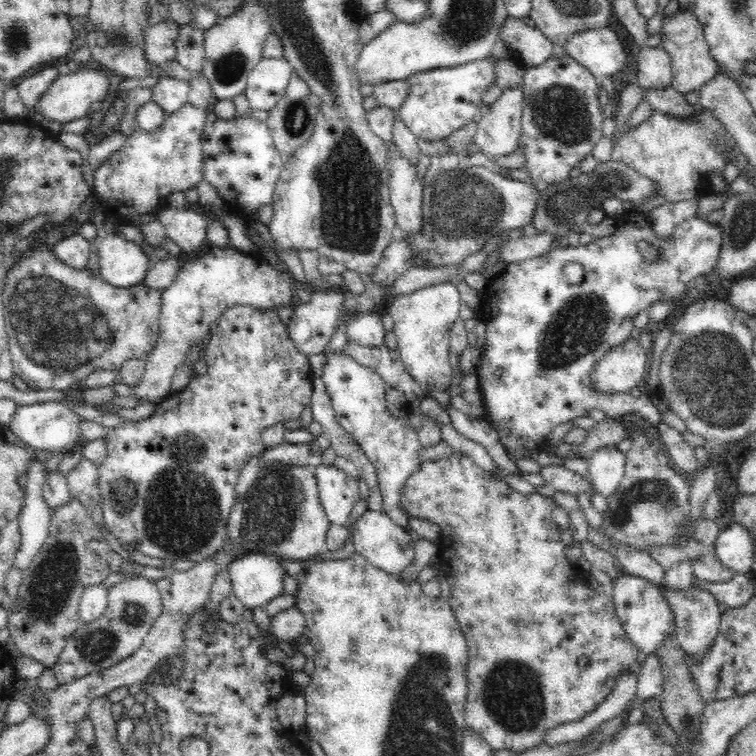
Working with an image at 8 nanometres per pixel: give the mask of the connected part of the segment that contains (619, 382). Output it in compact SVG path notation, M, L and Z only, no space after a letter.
M630 337L594 364L590 372L591 387L606 394L629 392L631 388L641 387L648 376L649 363L639 340Z

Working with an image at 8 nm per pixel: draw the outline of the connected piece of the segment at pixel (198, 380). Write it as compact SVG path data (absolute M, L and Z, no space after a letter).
M236 304L230 306L213 323L210 329L208 342L202 352L202 358L208 366L205 375L197 374L191 378L190 383L183 390L172 392L166 399L156 404L155 411L148 418L139 421L125 421L120 426L108 429L104 436L107 444L107 456L99 466L100 494L102 497L103 518L105 526L112 535L121 543L131 544L135 550L154 558L163 558L166 564L182 559L191 560L193 563L207 559L223 545L227 539L228 515L230 508L235 503L235 488L239 480L240 469L250 460L266 450L267 446L261 439L261 432L276 423L284 423L286 420L296 420L302 414L302 410L310 404L312 396L313 373L310 369L309 358L300 353L289 338L286 325L280 320L278 313L271 308L252 308L249 304Z

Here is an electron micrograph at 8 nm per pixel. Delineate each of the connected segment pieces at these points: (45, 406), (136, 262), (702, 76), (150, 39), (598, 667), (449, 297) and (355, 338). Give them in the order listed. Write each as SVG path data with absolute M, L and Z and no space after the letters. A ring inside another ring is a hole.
M48 400L30 405L17 405L8 427L22 441L34 450L73 452L83 442L80 440L80 420L83 418L72 411L68 405Z
M107 218L107 223L98 230L96 238L91 242L92 252L97 252L100 268L99 274L103 280L117 288L129 288L141 285L150 269L149 257L136 242L128 242L122 234L117 232L120 220Z
M680 9L673 16L666 15L660 30L662 44L672 61L673 76L670 86L683 95L712 80L718 74L716 61L711 57L710 47L704 36L704 27L697 21L694 13L688 9Z
M170 17L147 28L143 51L148 62L158 66L175 58L175 40L180 26Z
M453 451L448 458L442 458L442 460L425 460L414 474L408 476L409 480L400 496L400 504L408 516L423 518L440 526L441 535L436 541L440 552L436 563L451 587L448 602L468 645L469 661L466 664L466 674L470 689L465 705L466 725L468 729L482 736L494 752L507 750L522 753L540 745L544 735L556 726L578 721L596 710L596 706L600 706L610 695L622 671L638 670L640 652L628 638L622 623L616 617L616 607L610 598L610 592L595 591L590 588L590 585L584 584L574 576L576 572L572 570L573 564L565 553L566 544L560 539L559 527L552 518L552 509L556 505L553 497L538 493L520 494L510 488L504 480L496 480L490 475L490 472L478 467L471 457L458 451Z
M444 282L411 292L403 298L390 298L387 312L393 318L393 334L398 342L397 352L408 373L422 385L428 395L427 386L441 388L447 392L453 384L450 359L451 328L460 312L460 292L451 282Z
M369 311L352 318L346 325L348 341L356 342L364 347L385 345L387 334L380 314Z

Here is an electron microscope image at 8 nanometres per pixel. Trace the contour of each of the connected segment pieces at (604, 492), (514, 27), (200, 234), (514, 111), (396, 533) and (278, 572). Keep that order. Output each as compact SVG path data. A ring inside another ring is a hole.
M616 446L602 447L587 460L589 479L595 493L607 497L616 492L624 477L625 455Z
M506 16L500 39L513 48L512 58L521 59L527 67L535 67L552 58L554 43L536 27L536 23L526 18Z
M166 206L157 215L168 237L182 252L198 252L206 240L206 216L191 210L176 210Z
M523 88L504 89L500 98L491 104L489 113L475 119L477 126L473 142L484 155L500 158L512 154L518 148L518 140L522 136L523 96Z
M366 510L353 526L349 534L355 546L355 553L362 555L372 566L387 572L390 576L399 576L404 568L413 563L415 542L410 537L409 530L394 523L385 512Z
M250 548L245 554L236 556L230 564L229 575L232 581L232 594L244 604L247 609L263 607L272 598L284 592L284 576L286 570L282 567L282 559L274 553L264 553Z

